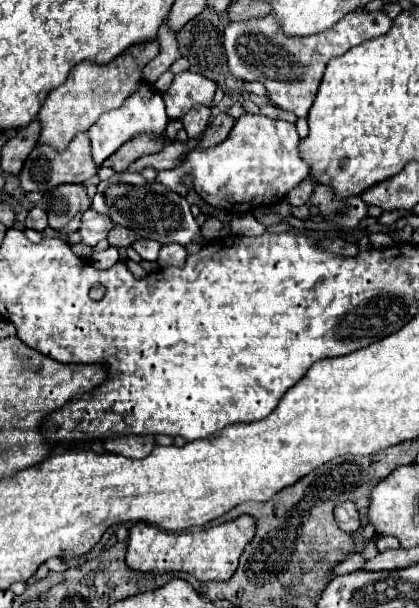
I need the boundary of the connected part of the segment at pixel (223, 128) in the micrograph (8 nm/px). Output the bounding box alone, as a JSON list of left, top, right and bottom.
[198,113,234,149]

